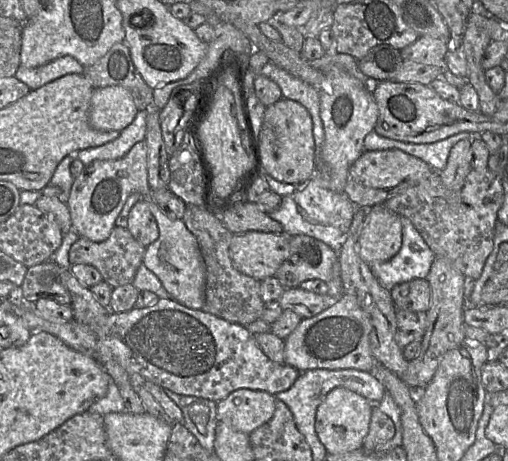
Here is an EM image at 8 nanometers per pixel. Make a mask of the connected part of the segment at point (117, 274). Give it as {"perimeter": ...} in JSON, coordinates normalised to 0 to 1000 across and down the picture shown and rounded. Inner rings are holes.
{"perimeter":[[[226,490],[203,525],[181,525],[156,514],[136,540],[136,568],[142,575],[169,573],[187,579],[203,610],[220,625],[260,616],[272,581],[281,573],[287,536],[278,531],[250,495]]]}

